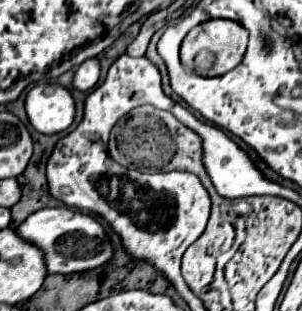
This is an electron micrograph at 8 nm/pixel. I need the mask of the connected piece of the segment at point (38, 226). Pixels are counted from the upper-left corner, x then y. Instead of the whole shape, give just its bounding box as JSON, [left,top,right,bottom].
[17,206,113,274]

